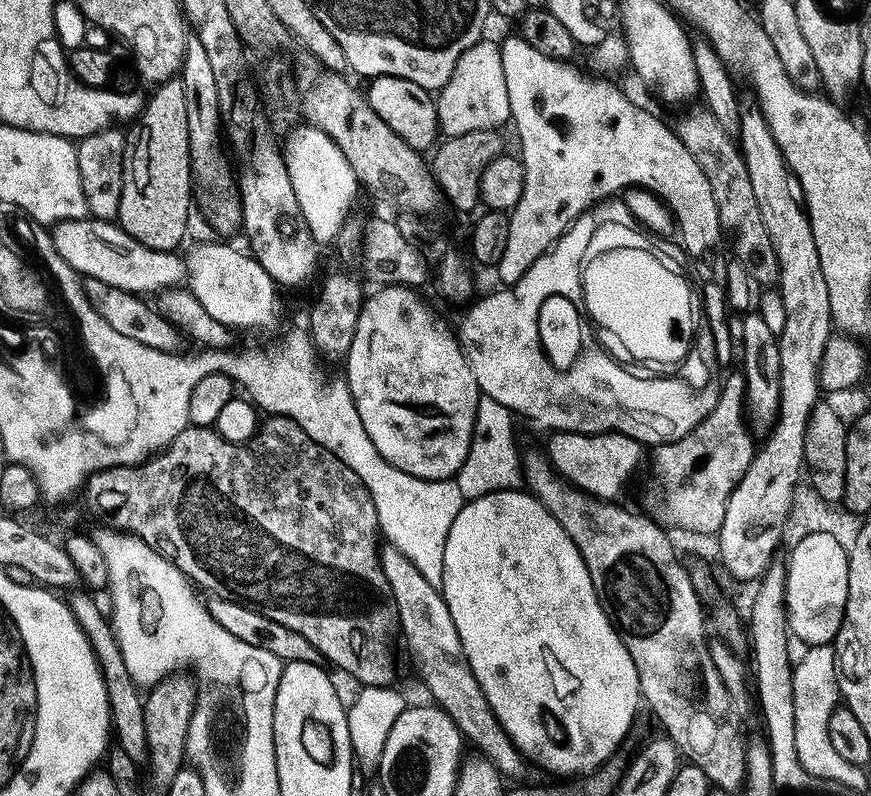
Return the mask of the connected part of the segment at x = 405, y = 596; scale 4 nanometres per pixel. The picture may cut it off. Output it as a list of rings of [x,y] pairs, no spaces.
[[[385,547],[380,554],[380,565],[386,574],[386,582],[390,582],[392,587],[390,596],[394,601],[394,612],[400,616],[400,628],[404,631],[404,636],[408,639],[408,648],[412,651],[412,660],[420,664],[420,674],[424,678],[424,684],[428,687],[428,692],[433,696],[435,703],[444,711],[449,718],[458,726],[458,730],[464,735],[465,741],[477,748],[479,755],[485,760],[489,760],[493,766],[500,771],[501,776],[511,778],[516,776],[526,767],[524,755],[514,746],[514,742],[506,734],[506,730],[498,722],[482,686],[478,686],[478,678],[474,678],[474,670],[466,658],[466,650],[462,646],[462,638],[458,638],[458,626],[454,626],[454,618],[450,618],[450,606],[446,606],[444,593],[441,589],[430,586],[426,578],[422,578],[418,566],[406,558],[396,548]]]

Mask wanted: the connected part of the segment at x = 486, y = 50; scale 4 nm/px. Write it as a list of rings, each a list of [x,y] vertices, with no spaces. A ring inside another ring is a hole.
[[[485,38],[473,48],[466,48],[456,64],[454,78],[439,93],[436,109],[440,130],[445,137],[462,138],[475,131],[497,131],[511,121],[510,98],[506,90],[506,74],[502,70],[502,48]]]

